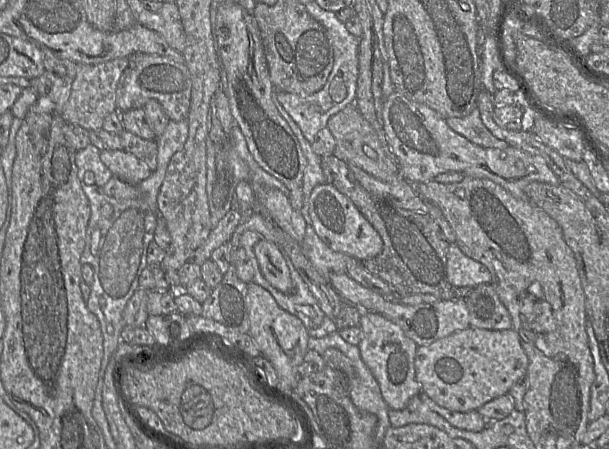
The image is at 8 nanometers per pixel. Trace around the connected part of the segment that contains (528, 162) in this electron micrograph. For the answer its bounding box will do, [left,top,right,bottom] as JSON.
[383,91,559,197]

